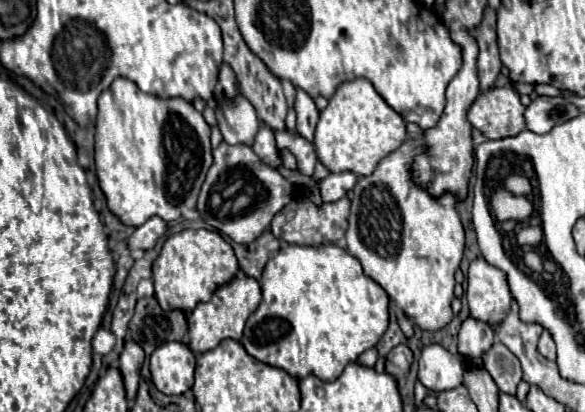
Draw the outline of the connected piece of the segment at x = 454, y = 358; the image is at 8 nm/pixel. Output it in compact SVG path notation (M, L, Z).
M429 343L419 357L419 381L427 389L445 391L463 383L463 365L459 355L449 353L443 345Z

